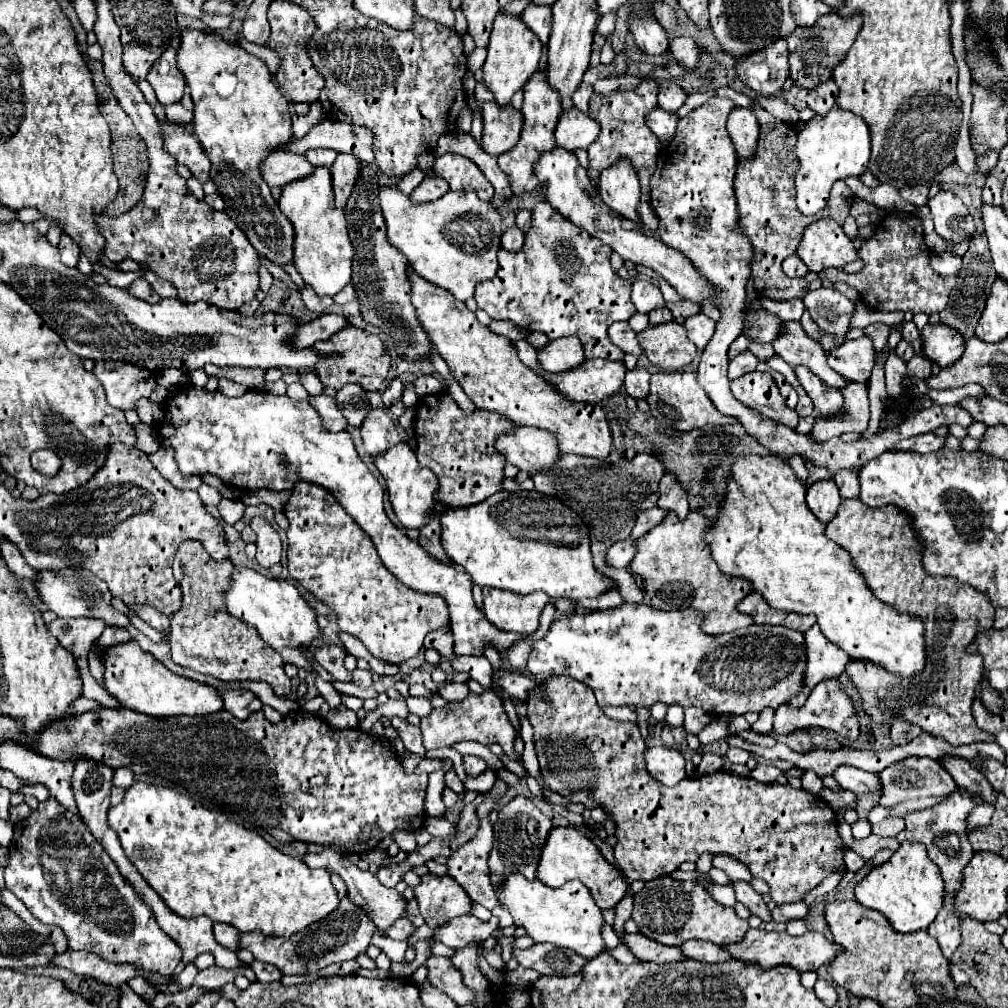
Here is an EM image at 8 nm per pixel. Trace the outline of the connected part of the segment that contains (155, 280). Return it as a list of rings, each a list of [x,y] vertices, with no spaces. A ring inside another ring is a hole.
[[[143,271],[143,277],[149,281],[149,285],[151,285],[163,299],[167,299],[167,297],[177,297],[177,289],[173,287],[173,283],[169,283],[169,281],[165,281],[165,279],[159,279],[153,271]]]

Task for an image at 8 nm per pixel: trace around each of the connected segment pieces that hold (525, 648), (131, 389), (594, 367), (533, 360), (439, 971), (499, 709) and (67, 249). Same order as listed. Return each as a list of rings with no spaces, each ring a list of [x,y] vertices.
[[[517,643],[517,645],[507,653],[507,661],[511,663],[513,671],[525,669],[527,657],[529,657],[529,645],[527,645],[527,643]]]
[[[97,361],[93,375],[103,385],[109,405],[121,411],[137,411],[137,401],[149,397],[157,387],[153,371],[125,361]]]
[[[589,359],[565,373],[539,373],[563,397],[581,403],[607,403],[623,385],[625,365],[609,359]]]
[[[525,339],[513,341],[513,345],[515,345],[517,353],[519,353],[519,359],[521,359],[527,367],[531,367],[533,371],[541,371],[541,365],[539,365],[539,361],[537,361],[537,351],[535,351],[533,345],[529,345]]]
[[[431,955],[425,961],[425,967],[427,967],[427,979],[433,987],[449,995],[457,1005],[473,1005],[473,997],[475,997],[473,991],[463,985],[461,973],[451,967],[447,957]]]
[[[489,689],[483,695],[469,693],[463,701],[447,703],[443,709],[433,709],[429,717],[421,719],[421,733],[423,733],[423,745],[425,749],[439,749],[439,747],[451,747],[459,741],[477,741],[481,745],[499,743],[503,751],[511,759],[519,759],[513,751],[515,741],[515,729],[507,719],[507,713],[503,709],[503,701]]]
[[[67,233],[61,235],[59,251],[61,251],[61,263],[63,263],[63,265],[67,265],[67,267],[77,267],[77,261],[79,261],[81,249],[79,249],[79,245],[77,245]]]

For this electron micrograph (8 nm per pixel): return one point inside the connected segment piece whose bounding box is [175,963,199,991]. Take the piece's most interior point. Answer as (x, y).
(184, 980)

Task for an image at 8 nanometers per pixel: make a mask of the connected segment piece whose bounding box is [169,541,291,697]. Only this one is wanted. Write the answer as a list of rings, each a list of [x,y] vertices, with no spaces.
[[[183,541],[179,545],[179,549],[175,553],[175,561],[173,561],[173,575],[183,589],[183,605],[181,605],[181,611],[177,611],[171,617],[169,645],[171,645],[173,663],[193,669],[203,675],[211,675],[219,681],[265,681],[273,687],[275,695],[287,697],[291,693],[291,679],[283,671],[281,655],[275,649],[269,649],[269,645],[265,645],[265,641],[261,641],[257,629],[253,629],[251,625],[245,625],[243,621],[237,621],[235,617],[231,617],[225,611],[223,593],[225,593],[225,587],[229,585],[233,567],[235,565],[229,559],[221,561],[221,563],[213,561],[209,557],[209,553],[203,549],[203,545],[197,541]]]

